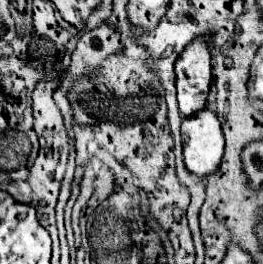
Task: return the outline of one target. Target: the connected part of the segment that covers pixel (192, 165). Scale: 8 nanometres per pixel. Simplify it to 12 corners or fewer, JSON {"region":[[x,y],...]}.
{"region":[[212,109],[182,121],[186,167],[220,167],[224,135]]}

